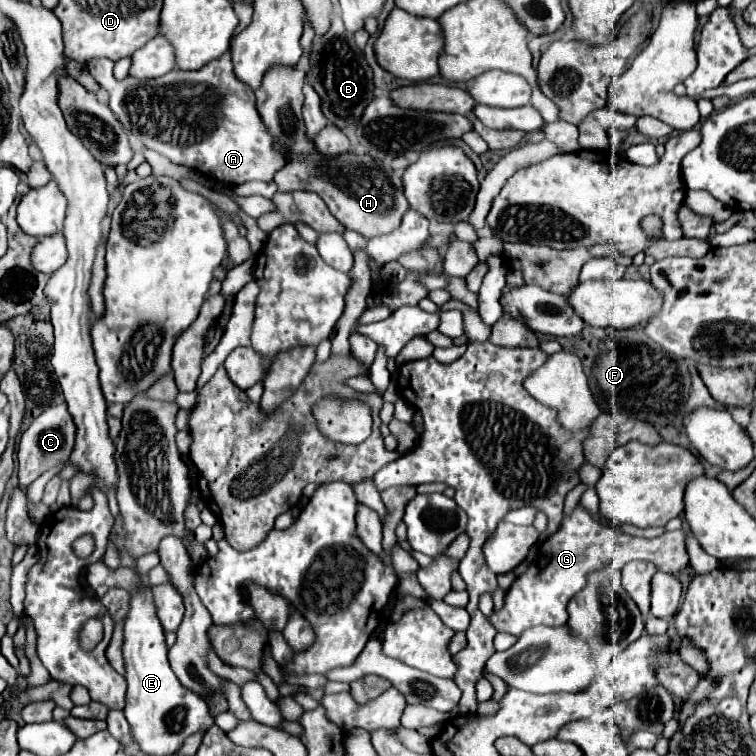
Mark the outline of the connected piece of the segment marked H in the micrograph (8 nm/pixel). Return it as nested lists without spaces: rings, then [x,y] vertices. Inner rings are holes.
[[[275,68],[275,72],[267,72],[263,88],[255,92],[257,112],[261,114],[267,132],[273,136],[273,146],[285,156],[285,166],[275,172],[273,180],[283,192],[311,190],[319,194],[331,214],[345,228],[351,228],[367,238],[393,232],[409,206],[403,194],[401,172],[395,172],[391,164],[375,160],[369,154],[343,152],[339,156],[323,156],[305,134],[305,122],[301,116],[303,82],[305,72],[297,68]]]

